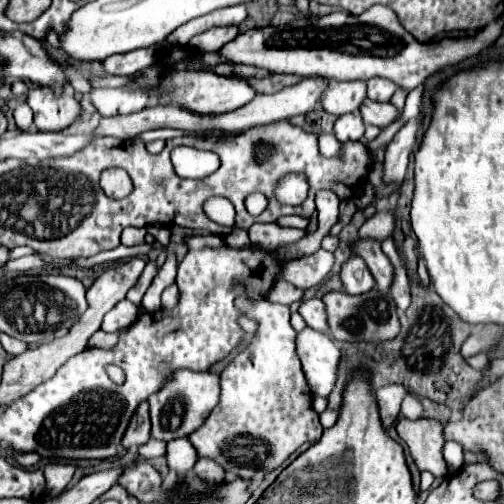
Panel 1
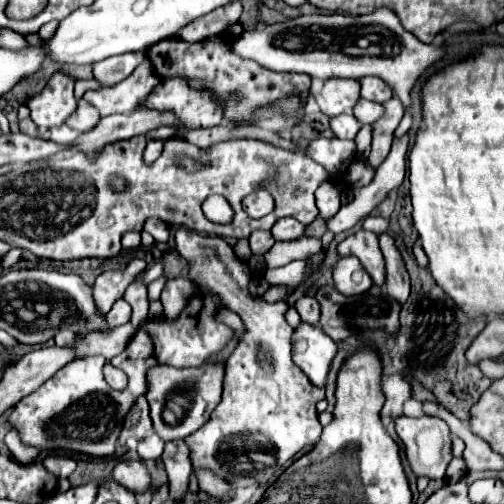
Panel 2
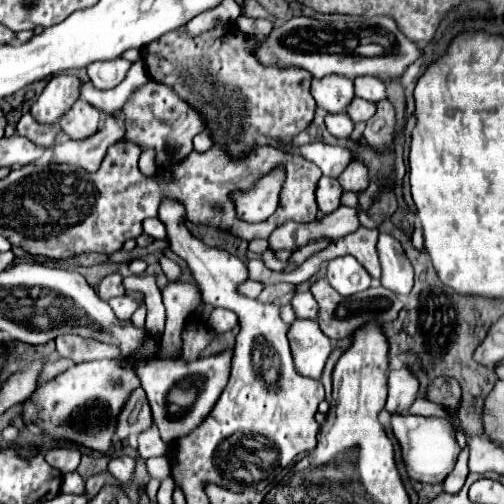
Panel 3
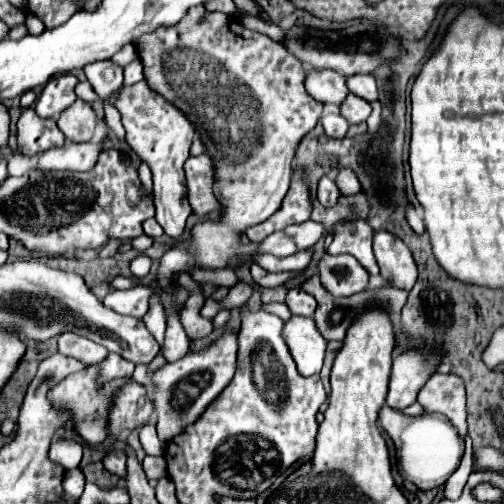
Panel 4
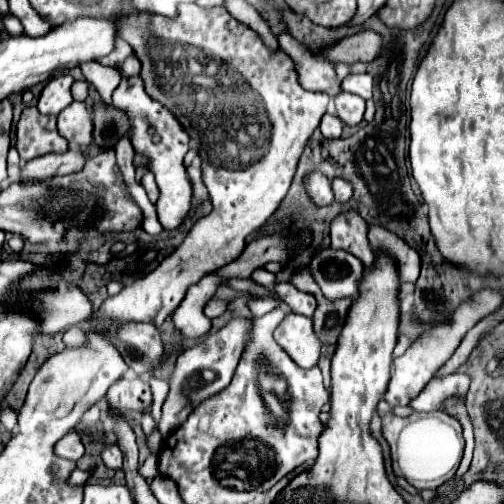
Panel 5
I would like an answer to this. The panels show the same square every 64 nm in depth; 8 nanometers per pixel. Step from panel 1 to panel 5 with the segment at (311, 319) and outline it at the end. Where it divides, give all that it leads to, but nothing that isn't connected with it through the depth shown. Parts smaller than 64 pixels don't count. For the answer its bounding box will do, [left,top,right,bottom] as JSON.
[274,282,316,316]

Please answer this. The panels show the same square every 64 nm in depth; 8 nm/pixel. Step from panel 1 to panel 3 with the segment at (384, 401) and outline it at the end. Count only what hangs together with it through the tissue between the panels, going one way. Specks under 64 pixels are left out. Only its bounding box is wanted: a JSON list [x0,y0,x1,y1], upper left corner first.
[386,366,420,414]

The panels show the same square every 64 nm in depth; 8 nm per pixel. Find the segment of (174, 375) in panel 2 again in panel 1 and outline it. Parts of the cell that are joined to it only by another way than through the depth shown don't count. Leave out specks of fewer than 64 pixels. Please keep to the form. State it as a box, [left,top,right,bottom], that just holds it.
[150,370,220,442]

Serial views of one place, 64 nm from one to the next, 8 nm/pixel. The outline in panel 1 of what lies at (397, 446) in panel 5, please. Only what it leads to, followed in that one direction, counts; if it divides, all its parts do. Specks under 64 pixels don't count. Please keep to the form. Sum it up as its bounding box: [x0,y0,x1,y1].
[396,418,446,476]

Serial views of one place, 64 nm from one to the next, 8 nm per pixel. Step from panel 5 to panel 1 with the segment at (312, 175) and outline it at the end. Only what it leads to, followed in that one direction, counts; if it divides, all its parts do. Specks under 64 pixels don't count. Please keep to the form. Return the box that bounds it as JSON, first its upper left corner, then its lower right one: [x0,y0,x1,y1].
[304,190,340,250]

